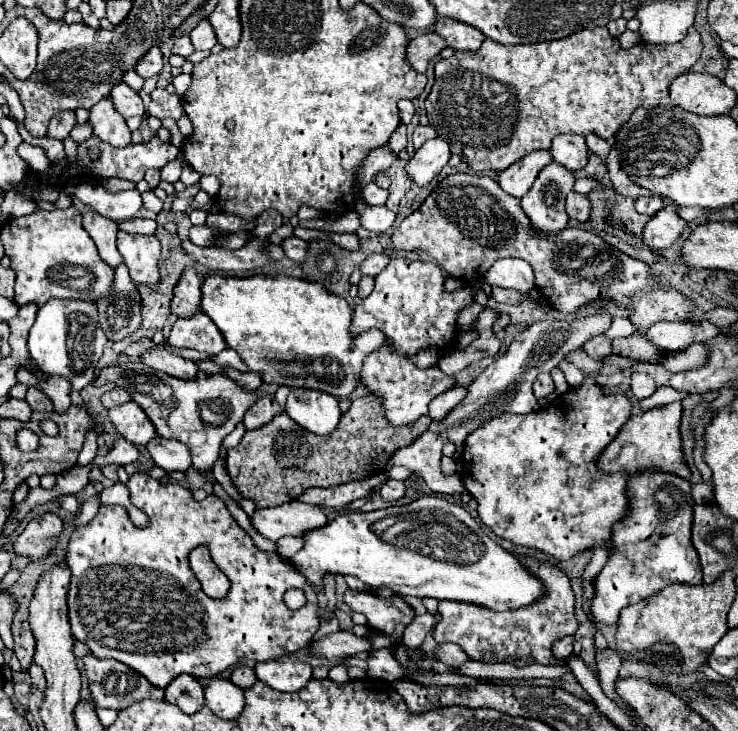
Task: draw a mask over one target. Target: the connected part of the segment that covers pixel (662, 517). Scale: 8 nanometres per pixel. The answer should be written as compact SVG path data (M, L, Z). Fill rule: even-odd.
M642 472L640 476L632 476L628 480L628 512L624 518L620 518L612 528L612 546L610 546L610 558L600 570L600 574L594 578L592 588L594 596L590 598L590 616L598 626L610 626L616 624L620 618L620 612L636 604L640 600L650 598L654 592L662 590L668 584L674 582L686 582L686 584L702 584L700 574L700 562L698 554L690 542L690 526L692 526L692 506L694 500L690 496L690 482L672 474L660 474L660 472Z

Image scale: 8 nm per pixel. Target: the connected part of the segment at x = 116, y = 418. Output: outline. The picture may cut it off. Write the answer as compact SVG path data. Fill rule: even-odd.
M126 402L110 408L108 418L114 428L134 446L144 446L152 436L156 436L152 422L136 402Z

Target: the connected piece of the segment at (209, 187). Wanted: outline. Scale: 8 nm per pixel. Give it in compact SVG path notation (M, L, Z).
M203 175L199 180L199 185L202 190L209 194L211 198L214 199L214 196L218 193L220 188L219 180L213 175Z

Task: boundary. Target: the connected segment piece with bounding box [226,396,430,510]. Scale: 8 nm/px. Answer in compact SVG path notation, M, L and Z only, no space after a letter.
M378 396L356 398L332 436L316 436L298 426L288 414L274 416L268 424L248 430L240 444L228 450L228 474L242 498L256 504L256 510L276 508L298 500L306 490L318 486L338 486L344 482L364 480L384 472L398 448L410 446L430 424L430 416L418 418L414 424L394 426L384 414L384 402Z

